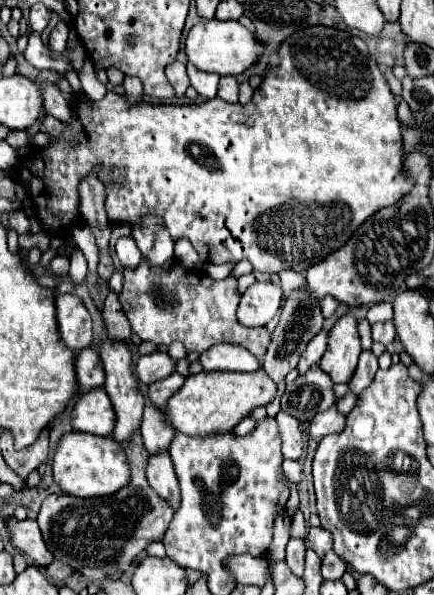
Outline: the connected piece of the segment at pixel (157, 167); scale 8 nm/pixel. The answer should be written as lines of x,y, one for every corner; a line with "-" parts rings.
321,25
309,27
305,31
297,31
279,47
279,57
281,57
281,65
271,67
267,71
261,87
255,91
251,103
247,103
247,105
241,105
238,102
227,103
219,97
209,99
205,103
197,103
197,105
149,105
149,103
129,105
125,101
125,97
109,91
103,97
103,101
91,101
91,99
75,101
73,103
73,121
69,125
57,121
51,115
45,115
43,123
41,123
41,131
51,135
51,145
25,157
25,165
19,169
19,175
17,175
19,181
29,187
27,197
31,199
33,207
37,209
37,217
43,223
45,231
49,235
53,235
53,233
69,235
69,229
79,223
81,213
79,213
79,207
75,205
75,203
79,203
77,187
79,187
79,181
83,179
83,175
87,175
87,173
91,173
91,169
95,169
95,173
99,173
99,179
103,181
103,185
107,185
105,209
107,209
111,223
125,221
125,223
133,225
135,217
141,217
141,213
159,213
159,217
163,217
173,241
177,241
179,237
187,237
205,263
225,263
225,261
249,259
253,263
253,269
261,271
261,273
279,273
283,269
305,273
311,265
317,265
329,253
337,251
341,245
345,245
349,241
349,237
357,231
357,227
361,223
365,223
375,211
379,211
387,205
395,205
399,201
399,197
407,195
409,189
413,187
413,183
409,185
409,181
403,177
405,151
403,151
401,123
397,119
397,101
387,85
385,75
379,71
377,63
369,57
365,41
355,35
349,35
345,31
321,27

